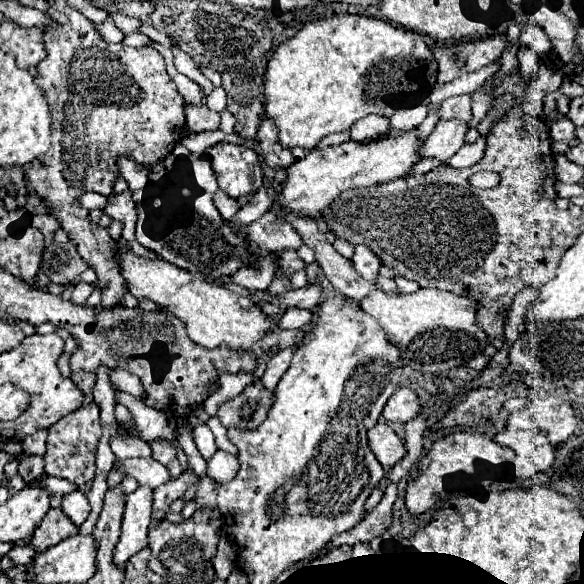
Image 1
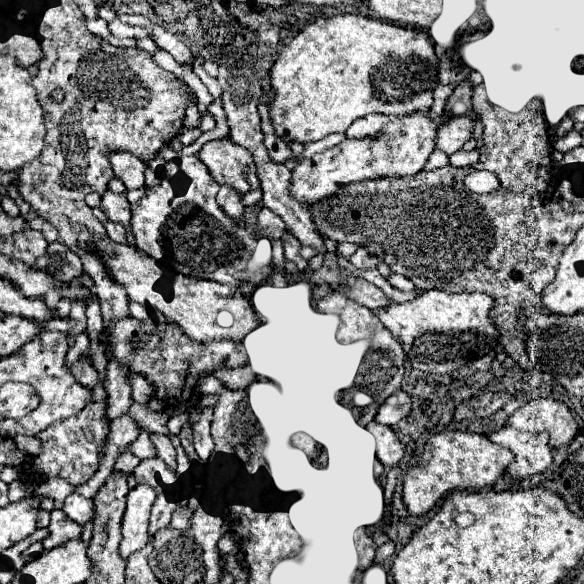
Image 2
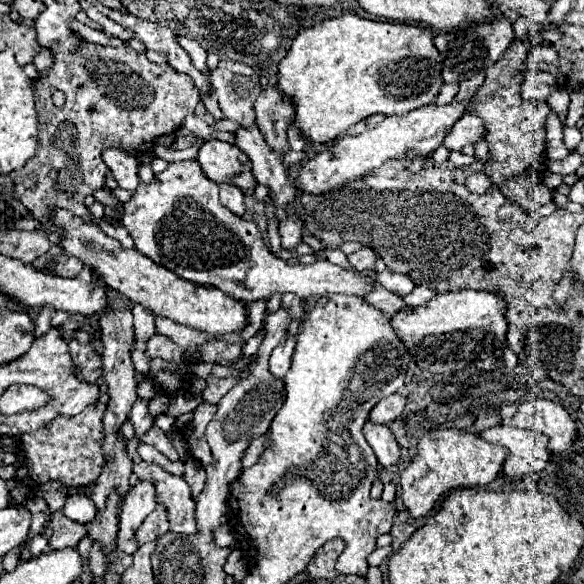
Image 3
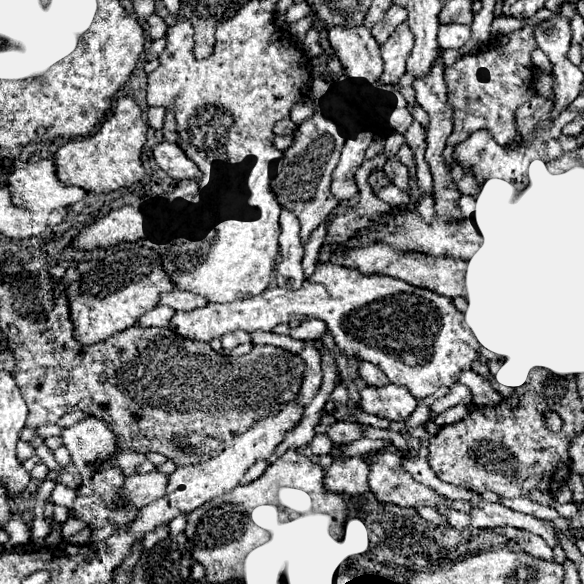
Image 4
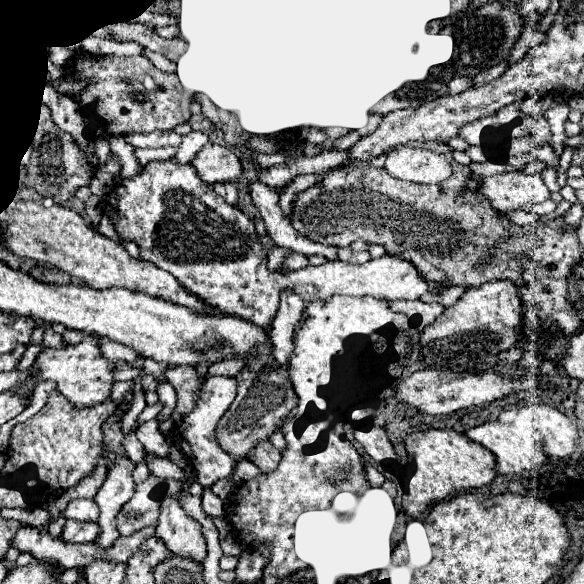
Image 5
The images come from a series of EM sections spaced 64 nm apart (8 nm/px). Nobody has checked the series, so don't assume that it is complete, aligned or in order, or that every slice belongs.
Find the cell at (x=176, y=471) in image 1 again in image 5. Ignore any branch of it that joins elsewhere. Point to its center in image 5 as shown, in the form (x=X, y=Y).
(x=152, y=439)

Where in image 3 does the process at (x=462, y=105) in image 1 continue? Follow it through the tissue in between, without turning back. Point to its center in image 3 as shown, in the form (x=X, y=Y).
(x=467, y=90)

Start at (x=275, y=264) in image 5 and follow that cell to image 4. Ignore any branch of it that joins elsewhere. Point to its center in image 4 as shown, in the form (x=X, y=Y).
(x=313, y=328)

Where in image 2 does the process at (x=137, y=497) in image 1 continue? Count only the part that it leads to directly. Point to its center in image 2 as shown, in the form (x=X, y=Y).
(x=135, y=523)

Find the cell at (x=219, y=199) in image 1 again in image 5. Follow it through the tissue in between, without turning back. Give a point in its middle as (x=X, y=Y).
(x=228, y=191)

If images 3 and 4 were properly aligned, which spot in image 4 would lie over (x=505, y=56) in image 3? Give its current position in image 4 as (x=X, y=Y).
(x=133, y=567)

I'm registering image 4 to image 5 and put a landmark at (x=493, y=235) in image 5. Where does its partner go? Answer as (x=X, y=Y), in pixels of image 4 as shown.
(x=107, y=390)

